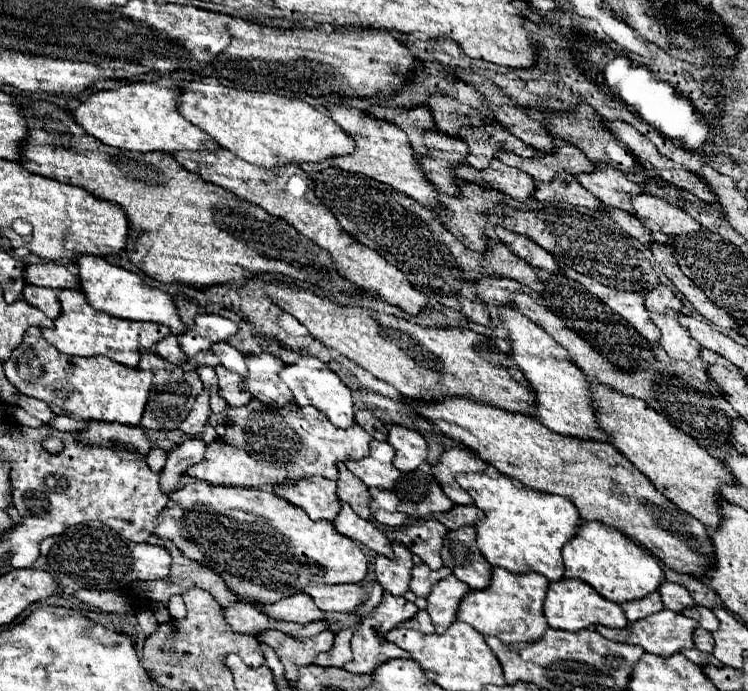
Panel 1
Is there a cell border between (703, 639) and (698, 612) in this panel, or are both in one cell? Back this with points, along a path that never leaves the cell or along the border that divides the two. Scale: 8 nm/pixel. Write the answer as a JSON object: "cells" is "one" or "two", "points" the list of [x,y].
{"cells":"two","points":[[698,626],[701,626],[703,629],[712,632]]}

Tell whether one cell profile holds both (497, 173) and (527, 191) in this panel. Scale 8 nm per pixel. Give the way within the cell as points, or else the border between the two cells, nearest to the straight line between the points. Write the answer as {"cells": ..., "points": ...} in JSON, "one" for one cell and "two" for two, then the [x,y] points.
{"cells":"one","points":[[509,188]]}

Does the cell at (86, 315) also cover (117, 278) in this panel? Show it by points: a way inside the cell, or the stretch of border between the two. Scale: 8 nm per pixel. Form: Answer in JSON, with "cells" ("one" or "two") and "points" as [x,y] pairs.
{"cells":"two","points":[[82,290],[85,293],[85,297],[87,297],[87,301],[97,311],[102,311],[110,316],[121,319],[152,322]]}

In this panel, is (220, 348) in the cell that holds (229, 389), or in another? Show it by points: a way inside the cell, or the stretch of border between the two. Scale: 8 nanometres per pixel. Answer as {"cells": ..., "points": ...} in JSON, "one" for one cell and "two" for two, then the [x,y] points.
{"cells":"two","points":[[221,364],[229,371],[234,371],[245,379]]}

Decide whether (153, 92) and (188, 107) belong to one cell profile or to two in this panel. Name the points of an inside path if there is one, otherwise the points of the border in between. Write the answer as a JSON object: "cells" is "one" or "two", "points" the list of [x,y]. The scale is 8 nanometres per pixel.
{"cells":"two","points":[[180,82],[180,95],[177,97],[176,102],[179,113],[187,121],[190,121],[193,125],[196,125],[199,129],[213,137],[220,147]]}

